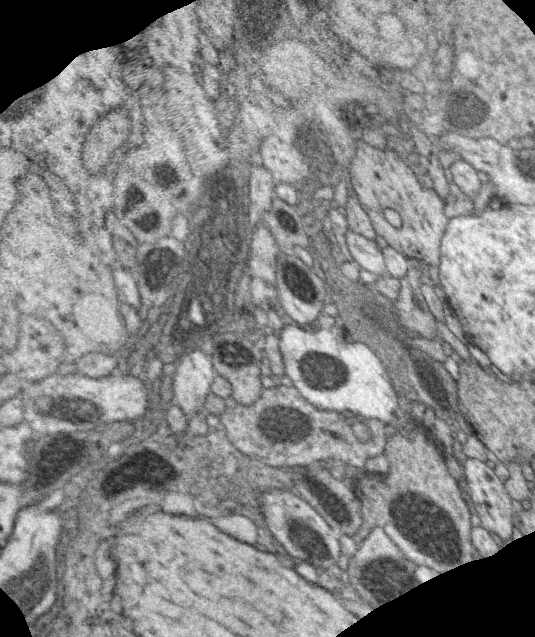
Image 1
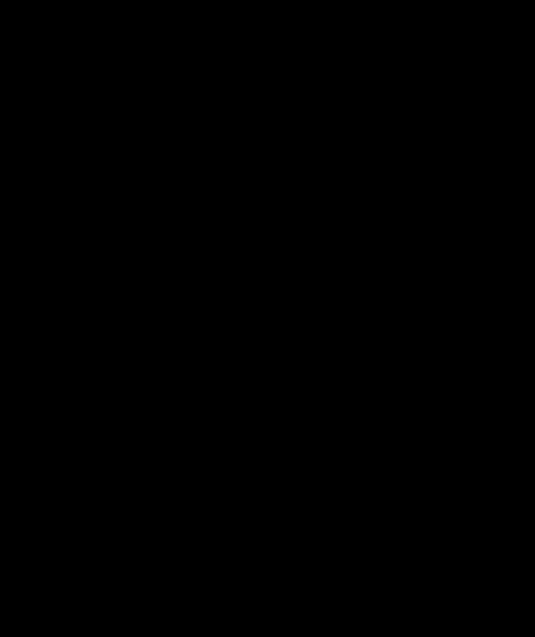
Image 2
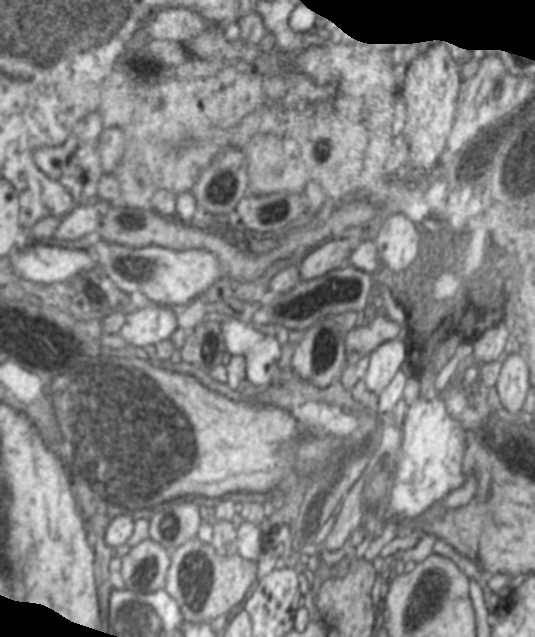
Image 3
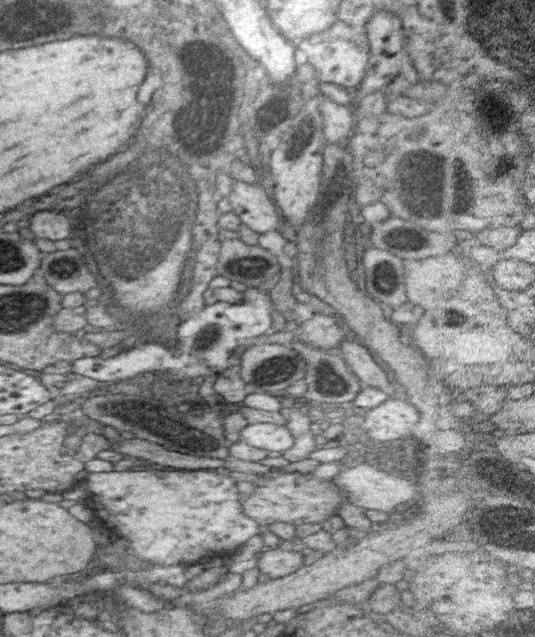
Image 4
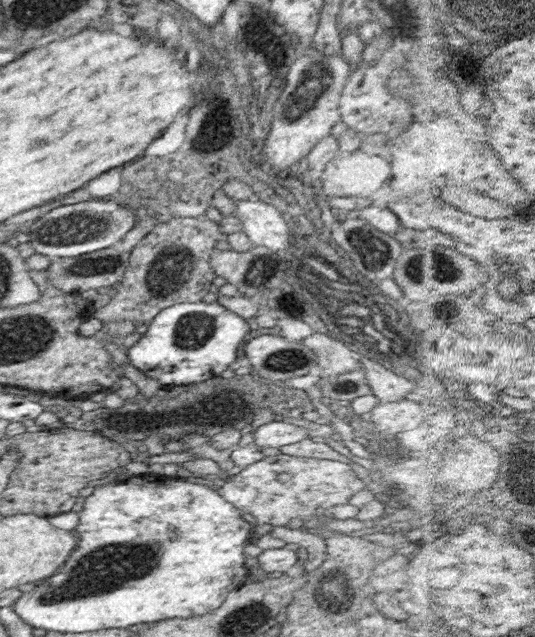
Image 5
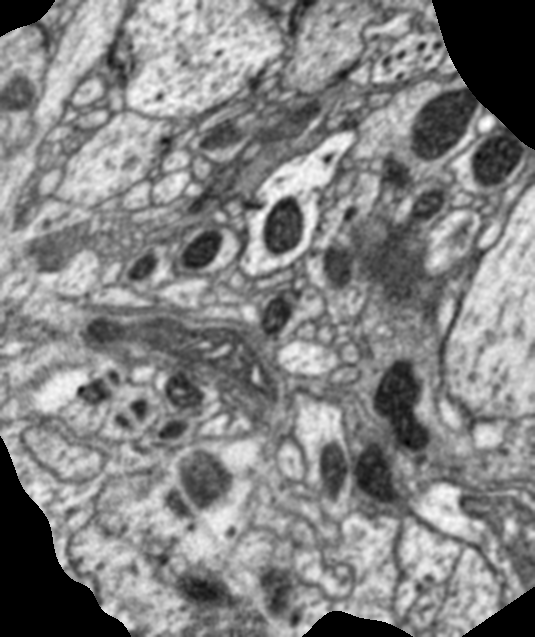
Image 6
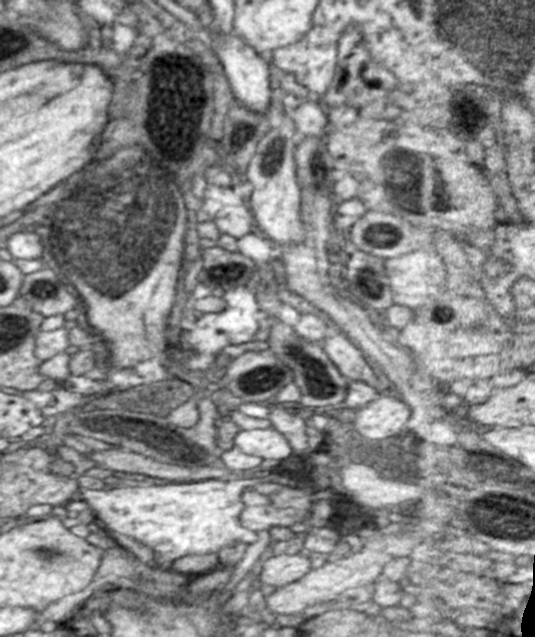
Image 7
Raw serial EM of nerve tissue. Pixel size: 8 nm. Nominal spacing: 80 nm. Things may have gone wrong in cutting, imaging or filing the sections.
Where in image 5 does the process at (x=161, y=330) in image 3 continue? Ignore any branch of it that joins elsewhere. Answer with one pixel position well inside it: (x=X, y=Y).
(x=264, y=225)

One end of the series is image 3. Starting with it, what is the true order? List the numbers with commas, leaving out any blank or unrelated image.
3, 7, 4, 6, 1, 5

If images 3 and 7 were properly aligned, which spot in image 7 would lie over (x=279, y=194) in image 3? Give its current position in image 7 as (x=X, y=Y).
(x=389, y=290)

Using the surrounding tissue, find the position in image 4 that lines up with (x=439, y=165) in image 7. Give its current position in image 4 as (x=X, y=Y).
(x=461, y=171)

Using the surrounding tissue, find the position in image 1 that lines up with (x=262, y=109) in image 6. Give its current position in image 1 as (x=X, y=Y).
(x=444, y=350)

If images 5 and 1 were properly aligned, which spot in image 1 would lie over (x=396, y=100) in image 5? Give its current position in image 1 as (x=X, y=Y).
(x=14, y=329)

